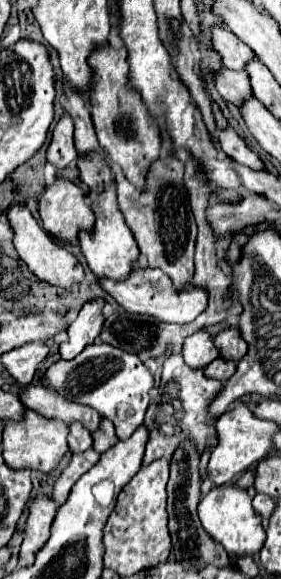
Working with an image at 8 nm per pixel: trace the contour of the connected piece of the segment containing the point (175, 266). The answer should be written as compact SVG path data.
M159 157L149 165L149 175L145 179L143 189L137 189L121 169L115 169L117 183L117 201L125 215L125 223L133 231L141 253L147 255L151 267L159 267L173 279L173 285L183 287L193 279L193 253L195 253L195 237L197 223L189 205L189 193L183 185L183 163L177 157Z

